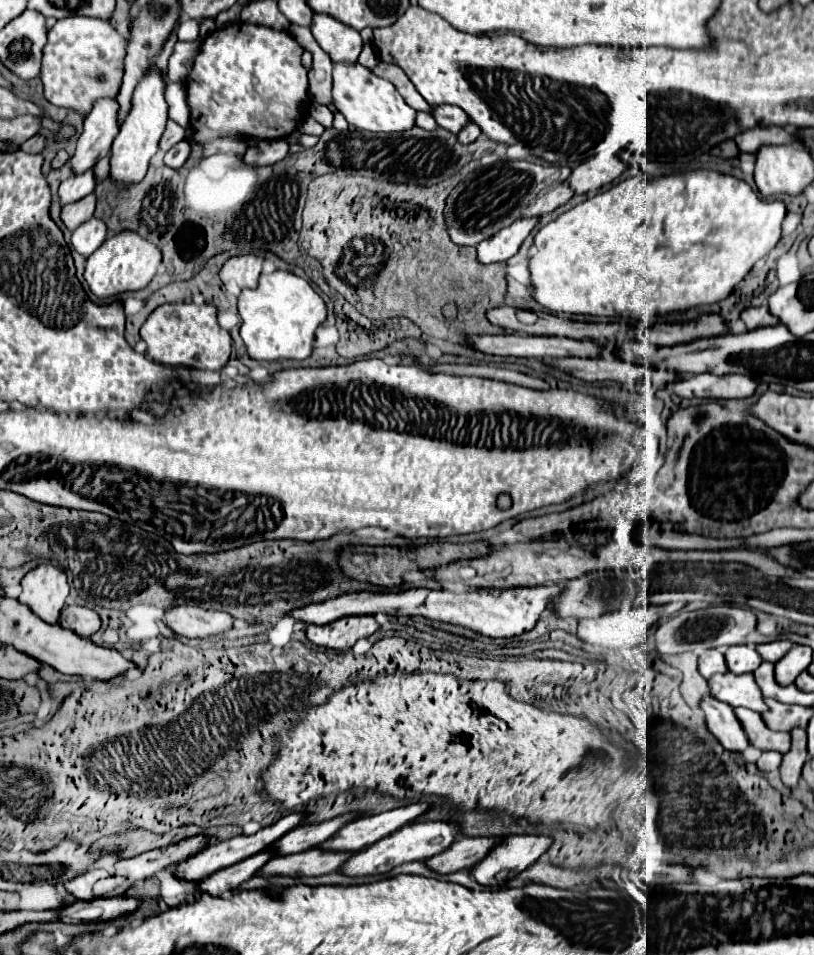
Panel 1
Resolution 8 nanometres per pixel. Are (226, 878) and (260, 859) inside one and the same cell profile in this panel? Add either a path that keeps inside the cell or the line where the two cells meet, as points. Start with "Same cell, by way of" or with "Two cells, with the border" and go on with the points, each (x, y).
Same cell, by way of (244, 875)

